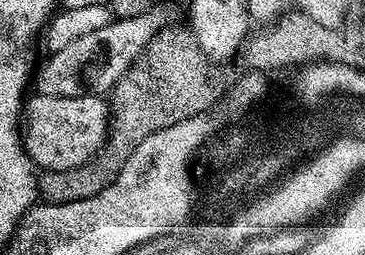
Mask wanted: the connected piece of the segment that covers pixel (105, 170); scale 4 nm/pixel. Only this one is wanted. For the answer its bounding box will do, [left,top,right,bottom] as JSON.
[39,26,217,204]

